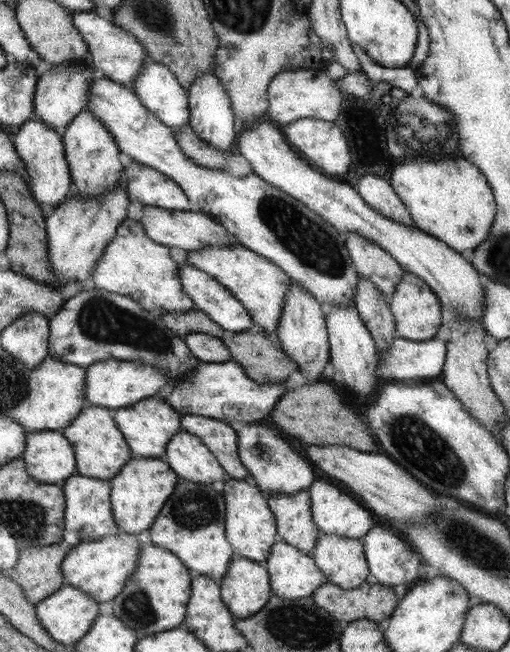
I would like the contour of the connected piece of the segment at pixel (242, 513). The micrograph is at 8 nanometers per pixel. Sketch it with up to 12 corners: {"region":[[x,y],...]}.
{"region":[[250,480],[221,484],[226,537],[263,563],[278,541],[267,495]]}

